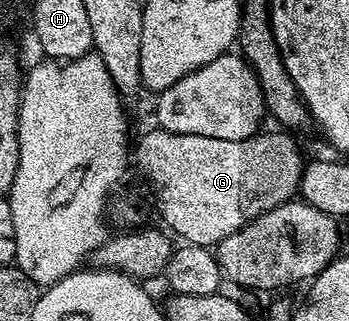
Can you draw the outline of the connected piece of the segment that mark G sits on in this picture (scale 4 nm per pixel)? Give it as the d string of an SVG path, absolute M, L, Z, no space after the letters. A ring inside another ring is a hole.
M154 126L134 144L134 161L152 184L163 225L191 246L217 247L264 212L291 201L299 191L304 157L287 131L260 132L244 140L174 133Z

